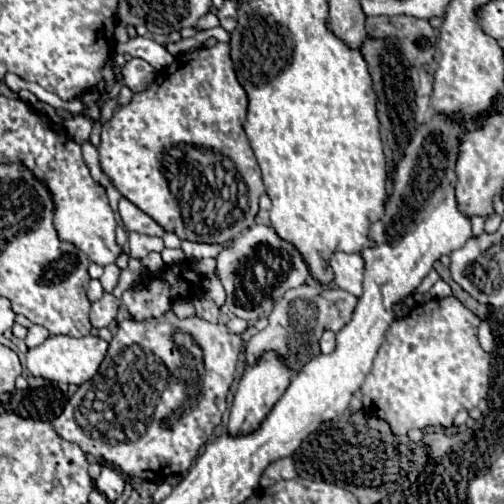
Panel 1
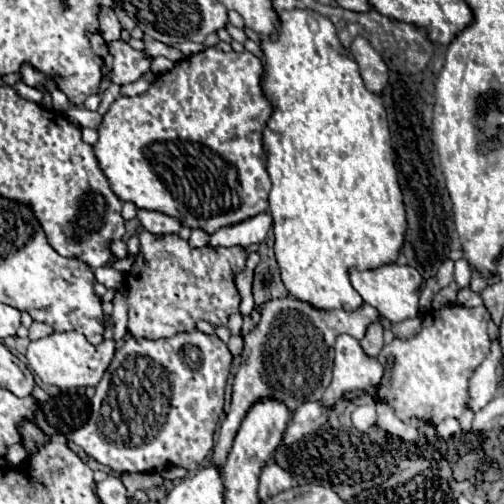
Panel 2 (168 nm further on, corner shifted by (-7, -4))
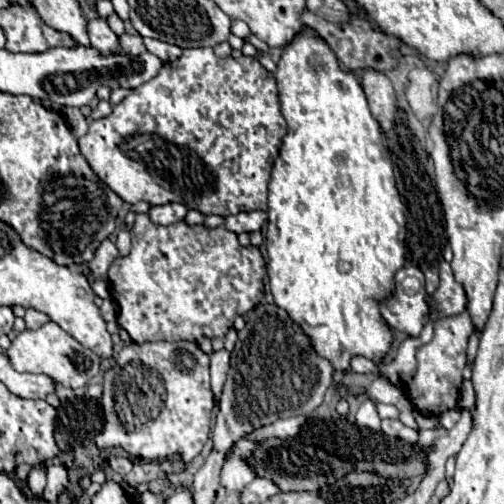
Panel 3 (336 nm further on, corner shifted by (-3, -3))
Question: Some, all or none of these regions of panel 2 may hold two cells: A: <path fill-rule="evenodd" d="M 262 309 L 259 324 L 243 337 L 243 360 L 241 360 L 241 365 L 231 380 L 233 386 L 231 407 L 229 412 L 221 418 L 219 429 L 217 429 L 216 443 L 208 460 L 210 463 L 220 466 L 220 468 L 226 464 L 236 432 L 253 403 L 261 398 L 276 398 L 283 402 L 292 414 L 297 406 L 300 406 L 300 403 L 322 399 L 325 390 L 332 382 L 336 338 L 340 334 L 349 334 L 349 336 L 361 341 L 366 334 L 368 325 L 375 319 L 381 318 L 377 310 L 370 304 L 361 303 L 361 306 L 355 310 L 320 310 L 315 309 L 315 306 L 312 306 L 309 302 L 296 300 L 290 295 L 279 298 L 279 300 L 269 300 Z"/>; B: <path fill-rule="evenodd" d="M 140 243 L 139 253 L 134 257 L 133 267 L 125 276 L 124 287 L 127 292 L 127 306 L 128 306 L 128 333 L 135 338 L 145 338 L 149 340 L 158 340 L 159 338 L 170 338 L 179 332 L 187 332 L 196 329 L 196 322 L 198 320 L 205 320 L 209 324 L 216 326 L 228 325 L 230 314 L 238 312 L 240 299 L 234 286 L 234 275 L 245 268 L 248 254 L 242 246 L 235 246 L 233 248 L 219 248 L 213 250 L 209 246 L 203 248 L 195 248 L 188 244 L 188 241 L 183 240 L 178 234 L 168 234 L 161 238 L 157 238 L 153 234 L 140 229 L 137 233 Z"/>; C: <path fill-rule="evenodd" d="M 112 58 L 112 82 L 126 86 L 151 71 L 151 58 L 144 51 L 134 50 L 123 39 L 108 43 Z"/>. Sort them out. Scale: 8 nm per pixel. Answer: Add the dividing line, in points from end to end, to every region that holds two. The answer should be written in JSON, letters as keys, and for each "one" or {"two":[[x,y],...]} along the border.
{"A":"one","B":"one","C":"one"}

